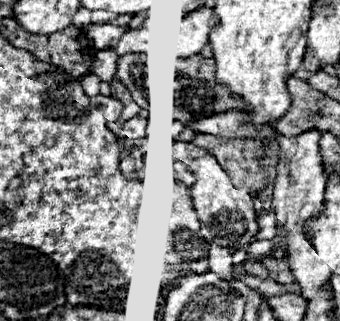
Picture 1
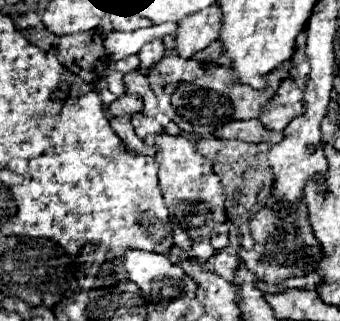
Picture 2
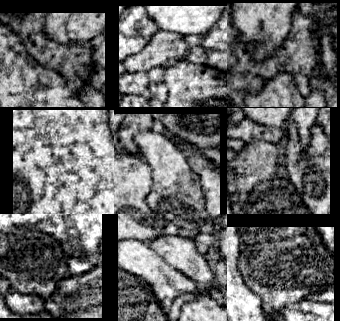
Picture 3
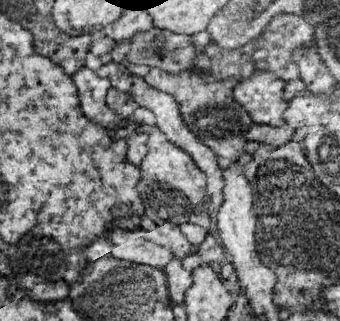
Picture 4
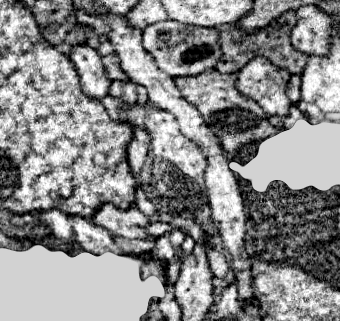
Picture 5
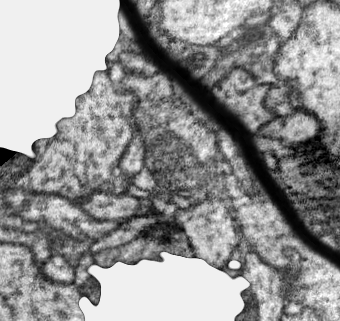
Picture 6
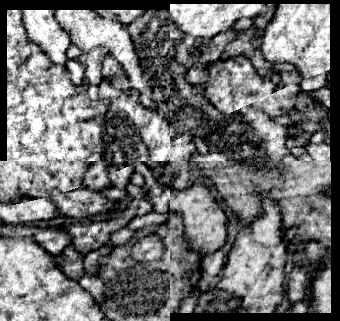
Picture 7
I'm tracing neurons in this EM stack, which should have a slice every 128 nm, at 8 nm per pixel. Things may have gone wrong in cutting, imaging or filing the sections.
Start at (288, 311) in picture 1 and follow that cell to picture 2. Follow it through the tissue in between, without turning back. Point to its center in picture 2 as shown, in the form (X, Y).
(299, 305)

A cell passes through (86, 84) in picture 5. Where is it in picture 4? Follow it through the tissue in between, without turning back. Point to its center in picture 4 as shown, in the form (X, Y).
(92, 88)

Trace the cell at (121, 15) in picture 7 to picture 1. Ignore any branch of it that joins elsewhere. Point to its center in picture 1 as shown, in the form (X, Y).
(49, 9)

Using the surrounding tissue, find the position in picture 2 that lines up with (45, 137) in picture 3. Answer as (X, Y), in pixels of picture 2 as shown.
(32, 134)

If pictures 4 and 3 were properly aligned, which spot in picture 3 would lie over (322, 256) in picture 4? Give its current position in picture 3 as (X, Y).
(307, 275)

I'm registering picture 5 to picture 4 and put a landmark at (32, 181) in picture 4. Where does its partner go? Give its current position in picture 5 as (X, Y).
(41, 175)

